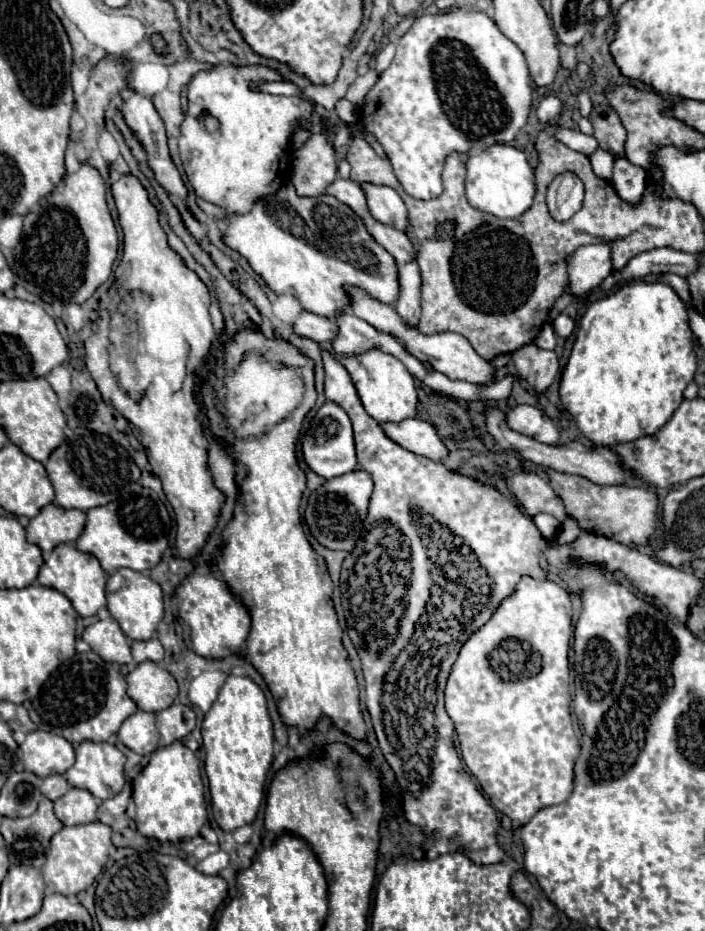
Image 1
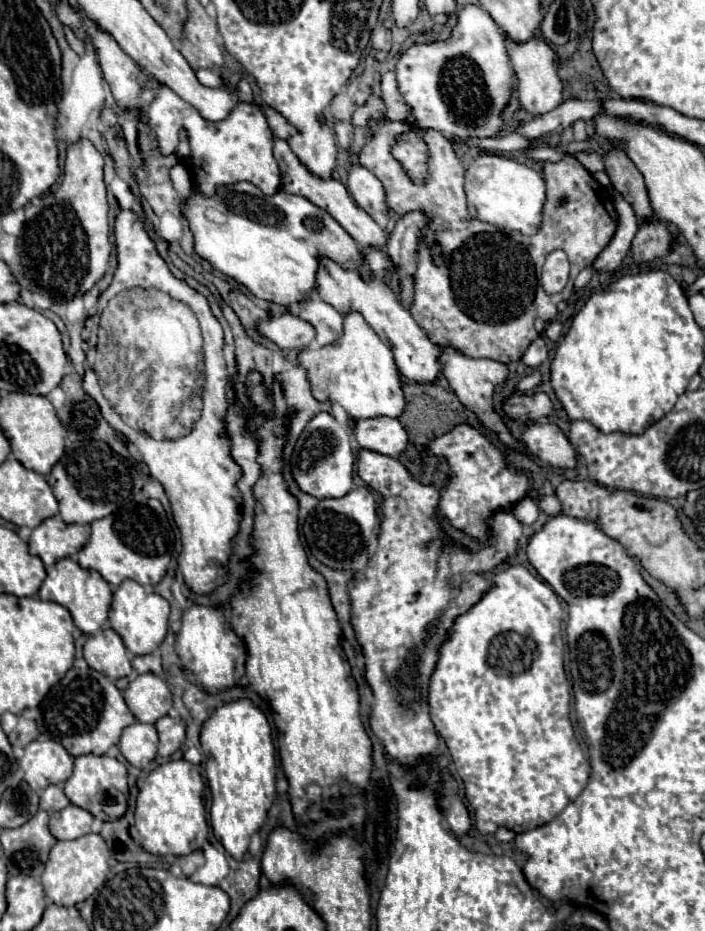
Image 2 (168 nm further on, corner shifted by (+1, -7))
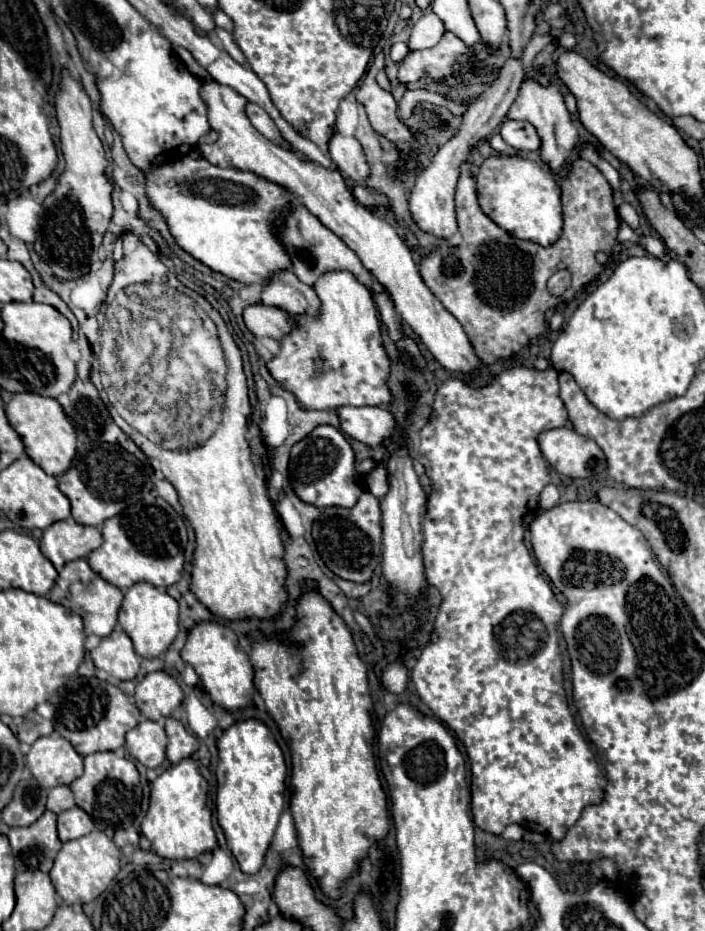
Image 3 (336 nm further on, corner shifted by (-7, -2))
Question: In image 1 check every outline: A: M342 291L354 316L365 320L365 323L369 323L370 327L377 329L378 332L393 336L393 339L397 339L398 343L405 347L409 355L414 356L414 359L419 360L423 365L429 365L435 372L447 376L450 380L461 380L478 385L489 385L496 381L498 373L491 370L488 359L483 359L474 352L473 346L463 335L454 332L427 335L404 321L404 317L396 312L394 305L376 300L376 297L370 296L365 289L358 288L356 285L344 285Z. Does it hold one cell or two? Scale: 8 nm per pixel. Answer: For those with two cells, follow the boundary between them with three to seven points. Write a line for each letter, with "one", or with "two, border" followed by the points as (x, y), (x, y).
A: one

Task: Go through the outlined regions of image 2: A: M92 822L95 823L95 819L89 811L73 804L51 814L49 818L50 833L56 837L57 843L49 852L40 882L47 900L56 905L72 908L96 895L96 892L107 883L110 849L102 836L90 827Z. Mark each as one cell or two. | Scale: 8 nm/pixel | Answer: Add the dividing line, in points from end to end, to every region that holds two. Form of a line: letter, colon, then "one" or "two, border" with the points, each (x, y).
A: two, border (93, 830), (77, 838), (57, 840)

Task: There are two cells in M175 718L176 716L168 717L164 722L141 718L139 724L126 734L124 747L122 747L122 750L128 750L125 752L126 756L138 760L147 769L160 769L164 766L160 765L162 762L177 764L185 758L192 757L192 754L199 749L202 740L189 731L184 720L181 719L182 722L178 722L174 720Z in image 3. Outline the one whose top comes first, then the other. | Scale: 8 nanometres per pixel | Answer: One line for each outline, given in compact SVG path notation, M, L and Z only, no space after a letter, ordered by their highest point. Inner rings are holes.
M171 716L164 721L168 738L166 746L166 762L168 764L177 764L185 758L192 757L202 741L189 731L184 720L181 719L182 722L178 722L178 720L174 720L175 718L176 716Z
M141 718L139 724L129 730L122 750L130 759L136 759L147 769L160 769L166 764L168 738L163 721Z

